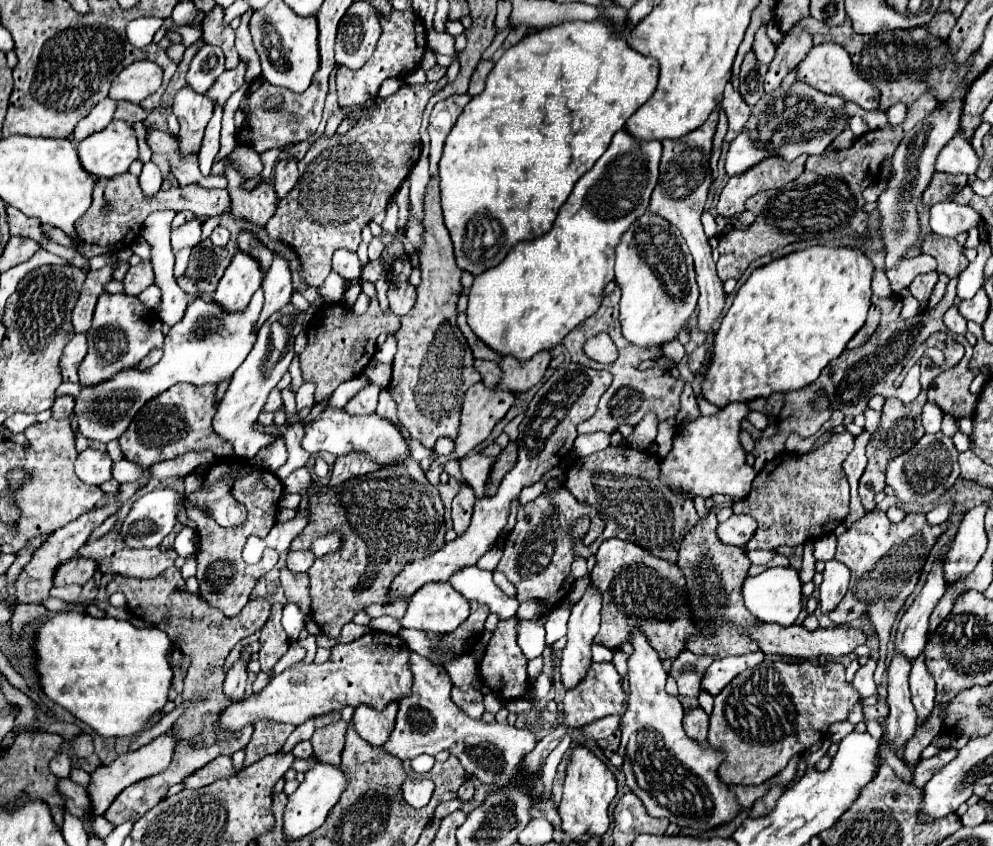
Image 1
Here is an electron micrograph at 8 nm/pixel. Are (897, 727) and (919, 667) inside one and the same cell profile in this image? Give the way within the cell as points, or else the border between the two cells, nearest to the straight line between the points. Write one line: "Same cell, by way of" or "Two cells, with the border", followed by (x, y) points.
Two cells, with the border (912, 662), (911, 670), (909, 673), (909, 689), (911, 692), (912, 704), (914, 704), (914, 708), (917, 712), (917, 723)

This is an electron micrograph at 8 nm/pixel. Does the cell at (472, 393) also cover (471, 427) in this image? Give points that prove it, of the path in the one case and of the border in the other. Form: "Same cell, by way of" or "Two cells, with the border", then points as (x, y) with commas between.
Same cell, by way of (475, 410)

